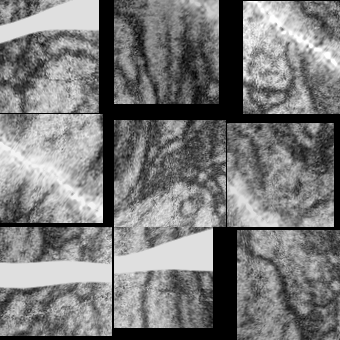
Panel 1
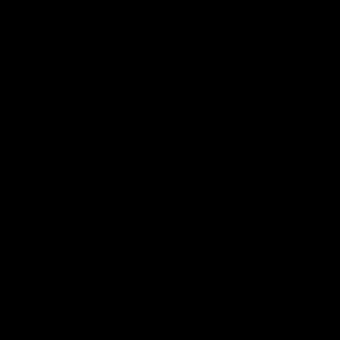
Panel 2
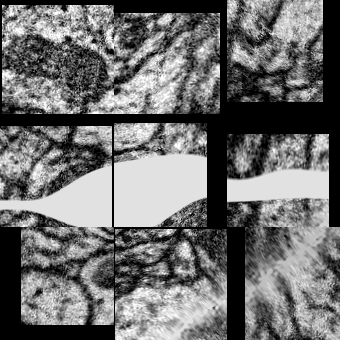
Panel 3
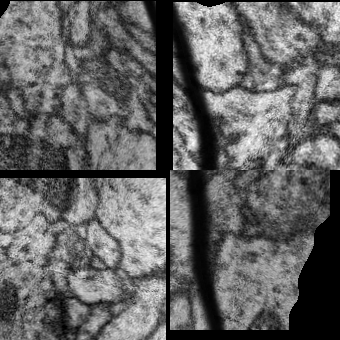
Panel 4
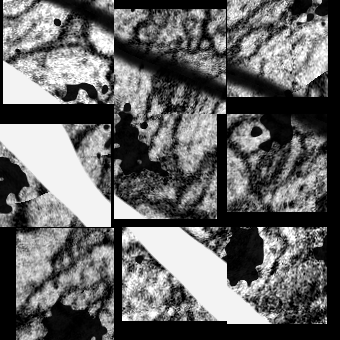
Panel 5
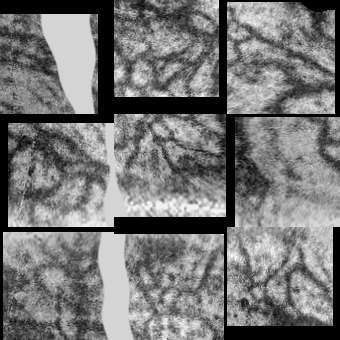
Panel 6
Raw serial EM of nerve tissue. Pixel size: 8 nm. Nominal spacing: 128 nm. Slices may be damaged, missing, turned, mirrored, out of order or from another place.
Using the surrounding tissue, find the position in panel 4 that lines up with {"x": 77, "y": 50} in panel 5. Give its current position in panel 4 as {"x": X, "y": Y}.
{"x": 250, "y": 78}

